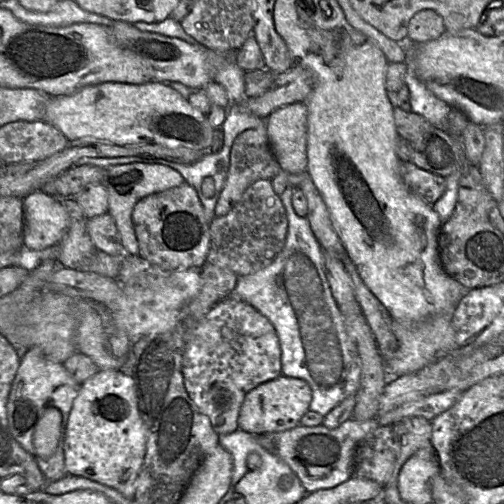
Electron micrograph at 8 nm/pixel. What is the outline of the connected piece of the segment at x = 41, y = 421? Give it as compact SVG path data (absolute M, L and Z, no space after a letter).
M47 408L36 421L33 433L35 454L42 458L50 457L60 440L61 416L57 409Z

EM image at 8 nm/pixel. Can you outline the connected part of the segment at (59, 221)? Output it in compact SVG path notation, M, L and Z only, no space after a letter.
M36 190L23 198L23 244L43 250L59 244L70 224L70 216L57 197Z

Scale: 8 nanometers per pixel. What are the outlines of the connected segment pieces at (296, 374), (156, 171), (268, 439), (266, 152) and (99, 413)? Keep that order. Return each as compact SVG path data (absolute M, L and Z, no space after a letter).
M288 185L279 194L287 217L287 233L283 249L268 266L240 276L231 298L249 303L273 324L281 347L282 375L305 380L312 392L310 410L324 417L342 400L357 394L360 387L361 366L356 345L347 334L343 316L326 277L323 248L314 236L308 218L299 216L292 207L294 190L295 186Z
M131 163L104 167L103 186L108 192L108 214L112 216L120 234L126 254L139 255L139 246L133 229L132 212L135 204L142 198L163 192L181 185L185 180L182 175L167 166L151 163Z
M350 418L339 427L329 429L323 424L314 427L296 426L282 432L257 436L258 443L281 458L300 480L306 494L331 489L353 476L353 459L357 445L379 426L377 418L355 420Z
M257 117L257 119L257 124L240 133L232 145L227 177L215 206L216 217L226 215L253 182L258 179L271 180L281 171L281 167L271 148L266 120L260 117Z
M98 370L80 386L66 426L64 463L68 475L114 488L135 500L134 483L146 453L146 427L137 401L137 389L131 376L118 370Z

